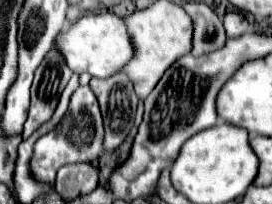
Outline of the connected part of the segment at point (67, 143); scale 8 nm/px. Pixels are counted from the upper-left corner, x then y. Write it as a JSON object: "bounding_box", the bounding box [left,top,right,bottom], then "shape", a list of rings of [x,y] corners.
{"bounding_box":[31,86,103,186],"shape":[[[79,86],[69,102],[69,110],[63,116],[63,120],[59,122],[59,126],[55,126],[51,132],[47,132],[45,136],[41,136],[35,142],[33,148],[33,156],[31,156],[31,176],[47,186],[55,186],[55,176],[57,170],[65,164],[79,164],[79,162],[97,162],[103,154],[103,118],[101,118],[101,110],[97,104],[95,94],[91,92],[89,86]]]}

